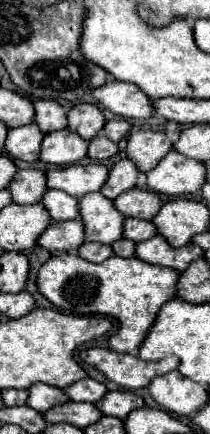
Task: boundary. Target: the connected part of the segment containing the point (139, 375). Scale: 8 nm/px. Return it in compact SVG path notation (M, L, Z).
M108 348L80 350L78 356L80 356L82 362L100 370L114 384L130 388L130 390L144 388L144 386L148 386L148 382L154 376L176 370L176 366L178 366L176 356L168 356L160 362L144 362L136 356L120 354L120 352L114 352L114 350L108 350Z

